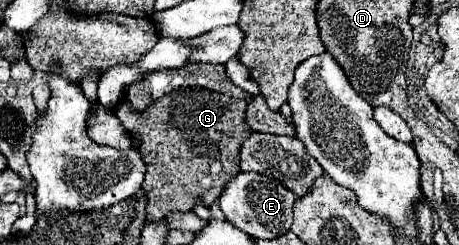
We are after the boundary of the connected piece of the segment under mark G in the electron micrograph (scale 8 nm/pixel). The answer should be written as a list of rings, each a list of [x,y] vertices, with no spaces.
[[[183,87],[177,91],[171,91],[169,95],[157,99],[147,111],[135,113],[127,99],[119,101],[117,107],[113,107],[113,113],[119,117],[121,125],[131,133],[139,135],[143,139],[141,155],[147,165],[147,175],[143,181],[143,191],[147,193],[147,221],[161,221],[167,213],[173,211],[191,211],[197,203],[203,203],[205,207],[211,207],[219,195],[225,189],[225,183],[233,179],[239,169],[239,149],[243,141],[249,137],[251,129],[245,123],[245,99],[233,99],[209,89],[199,87]]]

